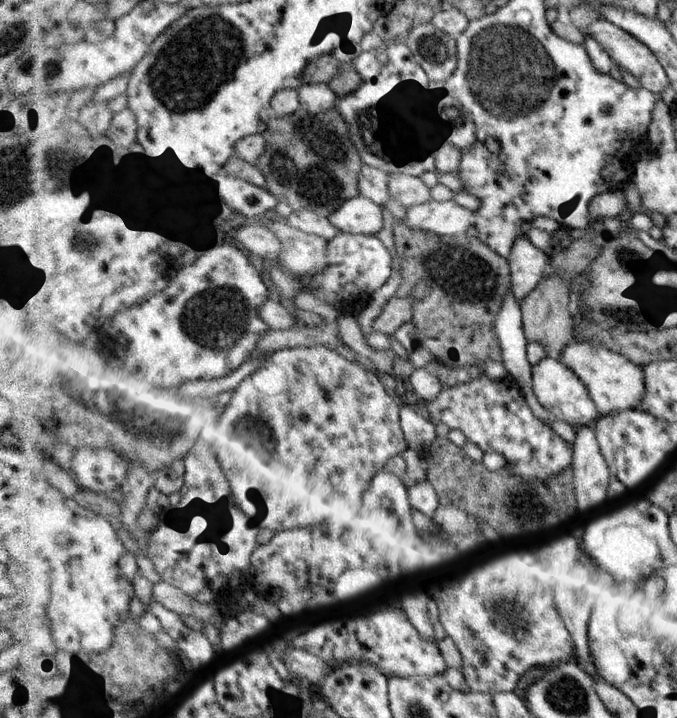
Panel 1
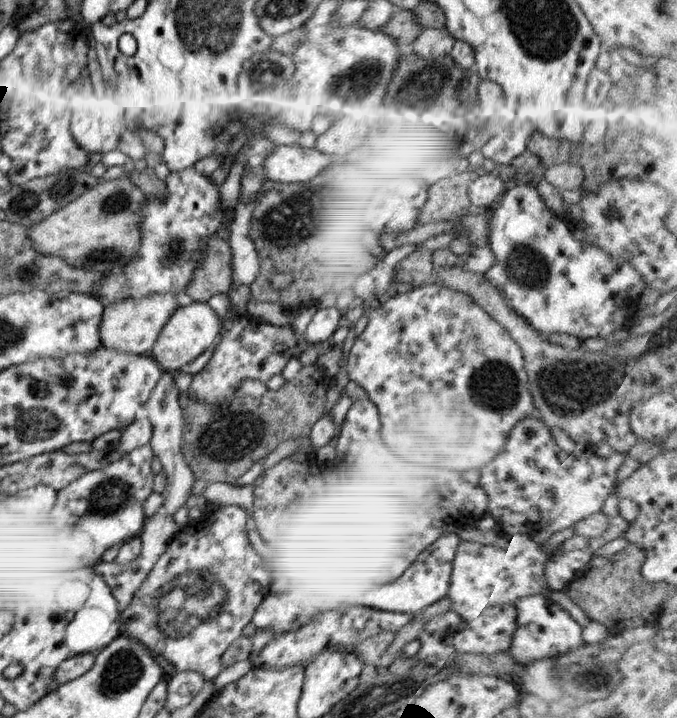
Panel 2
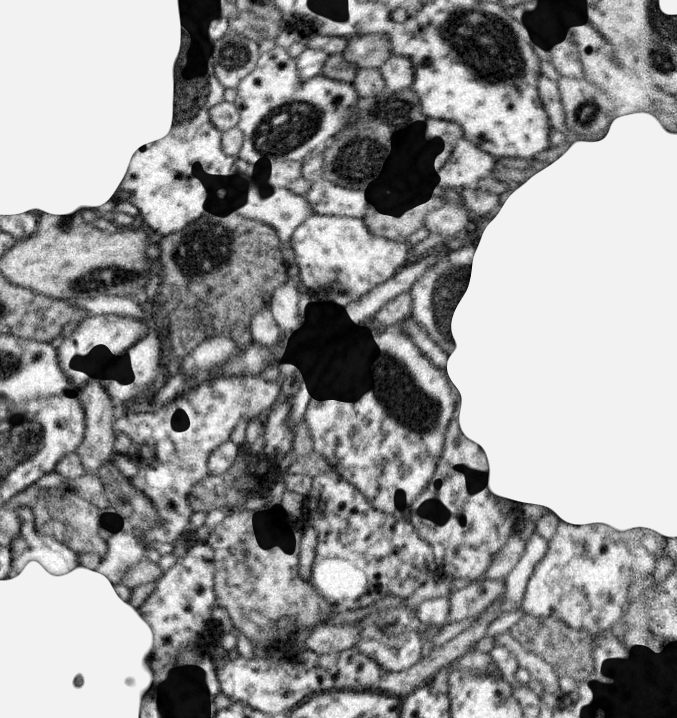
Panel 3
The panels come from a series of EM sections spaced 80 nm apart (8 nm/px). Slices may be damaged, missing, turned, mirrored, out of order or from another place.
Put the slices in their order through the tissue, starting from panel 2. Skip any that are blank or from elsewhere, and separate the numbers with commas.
2, 1, 3

